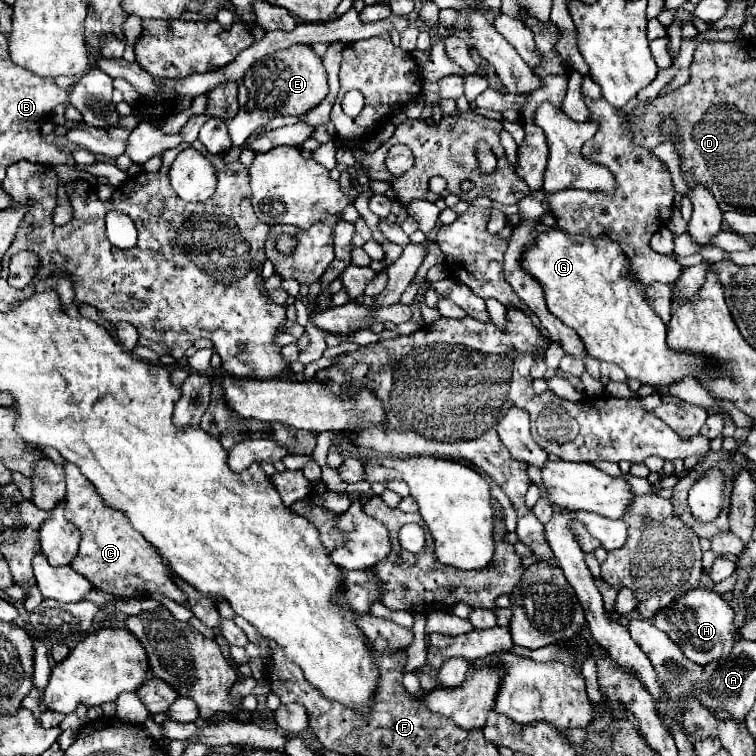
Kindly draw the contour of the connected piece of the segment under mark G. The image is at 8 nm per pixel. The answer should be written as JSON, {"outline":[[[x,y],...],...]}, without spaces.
{"outline":[[[548,228],[538,232],[534,246],[528,244],[522,252],[520,266],[544,288],[544,298],[548,310],[558,316],[566,326],[574,328],[580,340],[586,346],[586,352],[592,358],[606,360],[618,364],[628,378],[636,378],[644,384],[672,384],[686,376],[692,376],[704,368],[702,356],[692,356],[686,352],[670,352],[666,346],[666,326],[660,316],[650,308],[646,296],[642,294],[642,284],[628,278],[630,266],[626,264],[626,254],[622,252],[620,244],[610,240],[606,234],[598,236],[582,236],[570,234],[562,228]]]}

